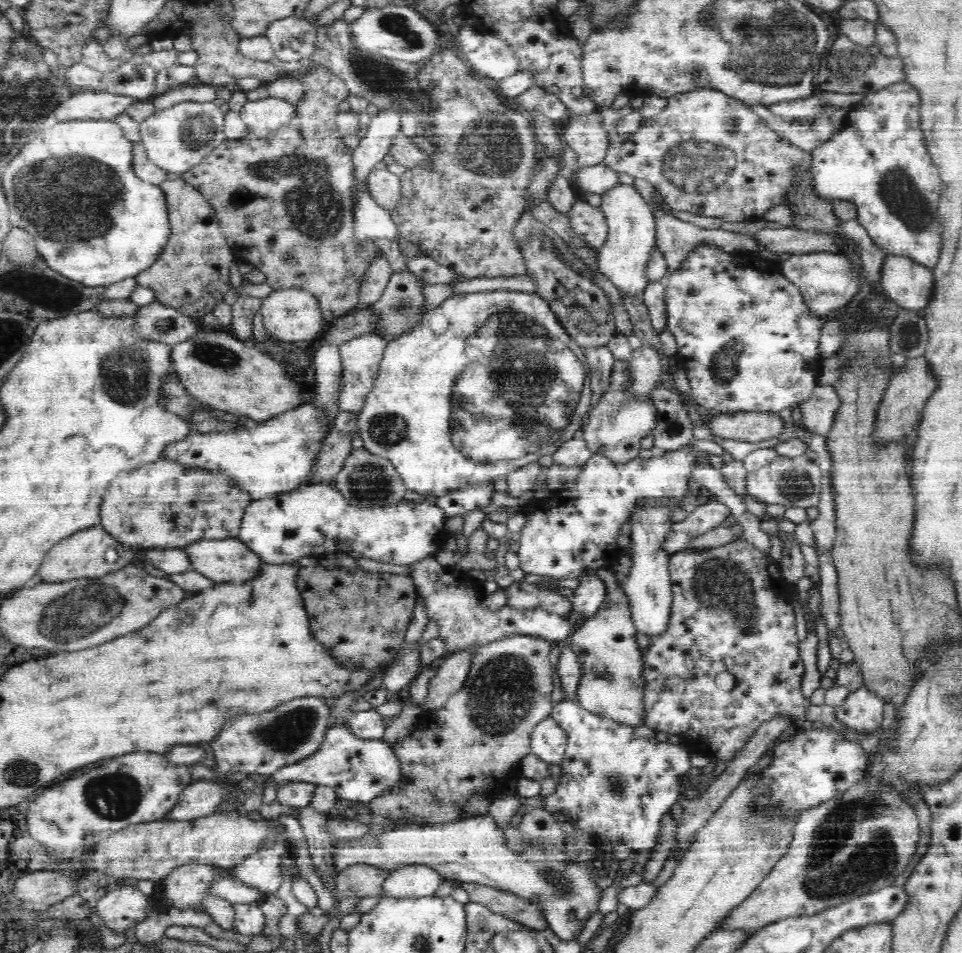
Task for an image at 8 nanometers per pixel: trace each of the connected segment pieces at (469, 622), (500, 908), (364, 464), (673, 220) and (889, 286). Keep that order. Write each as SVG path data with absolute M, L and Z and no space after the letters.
M432 555L420 560L411 561L410 577L414 592L424 600L424 612L428 622L438 626L438 642L442 643L445 656L456 655L457 652L479 649L504 639L512 639L518 635L540 637L554 643L564 644L577 626L566 616L547 612L542 608L514 608L512 605L502 606L498 610L484 608L485 595L482 583L473 580L468 572L461 572L454 565L440 564Z
M465 883L463 889L470 895L470 902L488 907L492 912L517 922L522 928L532 932L546 928L542 915L530 903L523 902L510 893L472 883Z
M364 448L356 449L348 457L333 485L353 508L396 507L406 502L404 495L408 491L404 480L389 458L378 456Z
M654 188L654 198L652 199L654 199L654 202L652 202L650 206L652 206L652 214L655 220L655 248L658 249L664 255L666 261L668 261L668 267L670 267L669 272L674 271L676 266L686 260L690 252L697 246L703 244L714 245L729 253L747 252L747 254L753 254L754 257L759 257L760 248L758 247L758 243L754 242L754 239L720 228L700 228L692 223L676 218L675 215L671 213L669 205L665 202L665 199L659 194L656 188Z
M903 254L886 255L878 280L882 291L899 308L921 311L930 302L934 288L932 269Z

